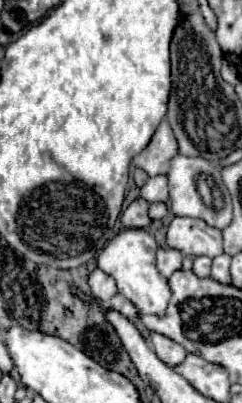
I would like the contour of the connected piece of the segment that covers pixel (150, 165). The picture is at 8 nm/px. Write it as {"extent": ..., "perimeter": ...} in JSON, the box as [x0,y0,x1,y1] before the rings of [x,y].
{"extent":[134,119,178,177],"perimeter":[[[164,119],[160,123],[160,127],[156,129],[150,145],[134,157],[134,167],[144,169],[150,177],[152,175],[166,175],[168,173],[168,163],[170,159],[178,153],[178,145],[174,139],[174,133],[168,125],[168,121]]]}

